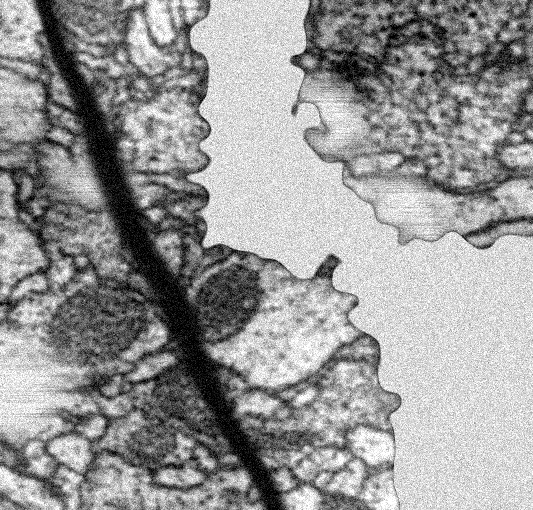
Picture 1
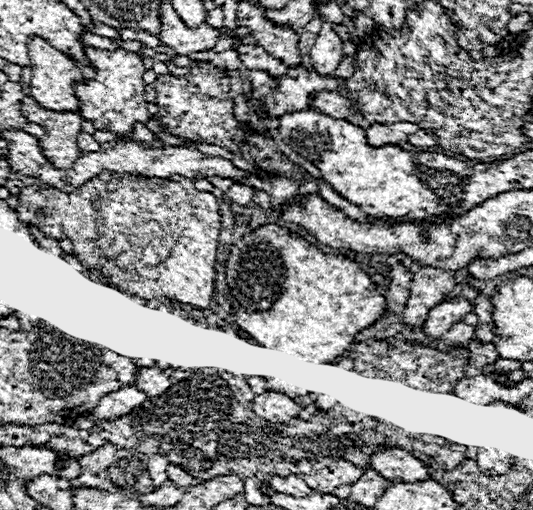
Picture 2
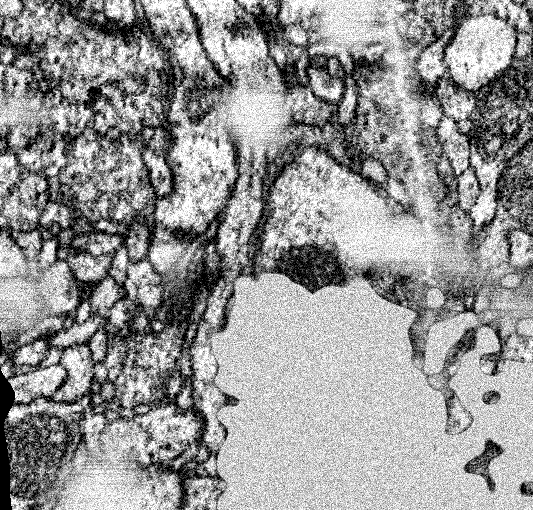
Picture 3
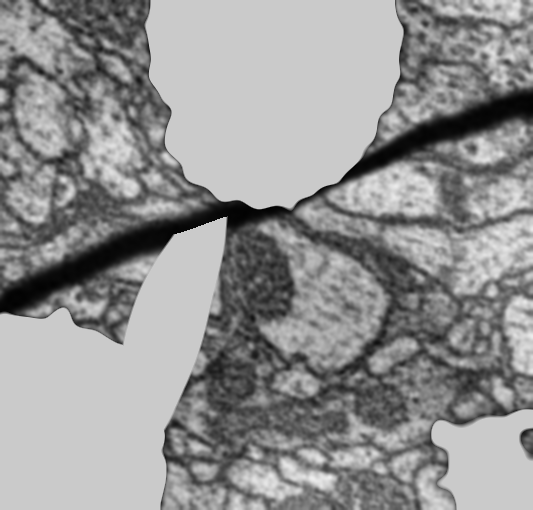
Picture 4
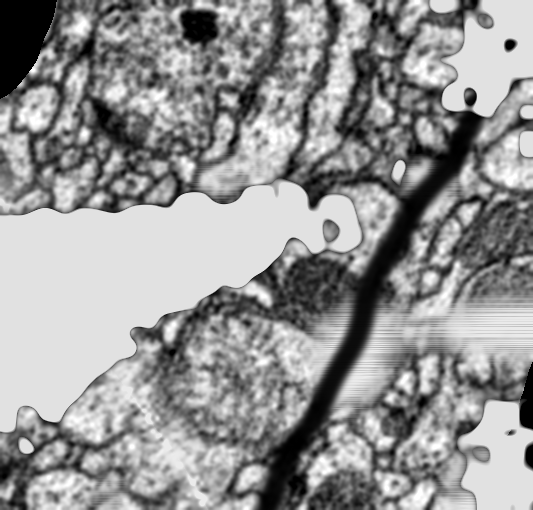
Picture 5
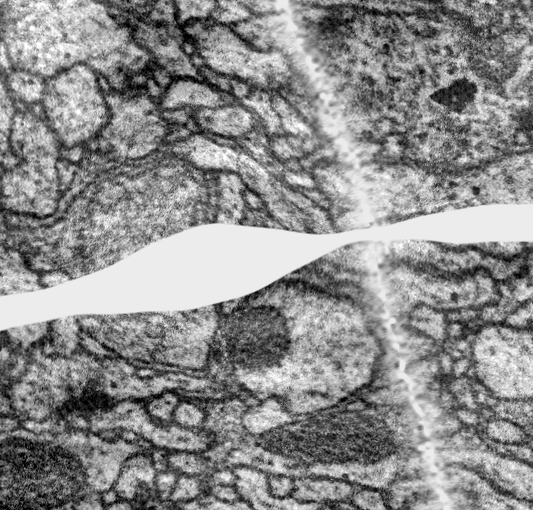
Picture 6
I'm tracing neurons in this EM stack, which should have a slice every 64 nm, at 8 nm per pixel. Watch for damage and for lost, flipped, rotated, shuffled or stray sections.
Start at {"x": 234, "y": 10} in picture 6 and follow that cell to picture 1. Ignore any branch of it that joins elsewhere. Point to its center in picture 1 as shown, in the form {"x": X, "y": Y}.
{"x": 190, "y": 3}

